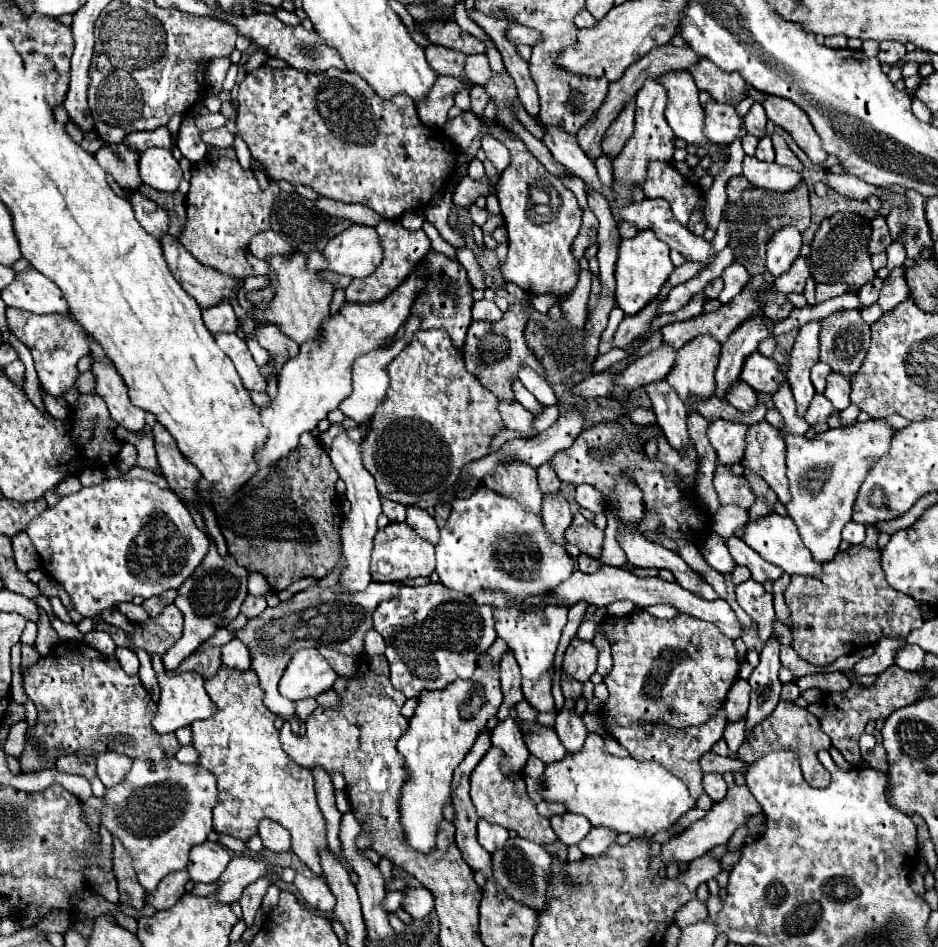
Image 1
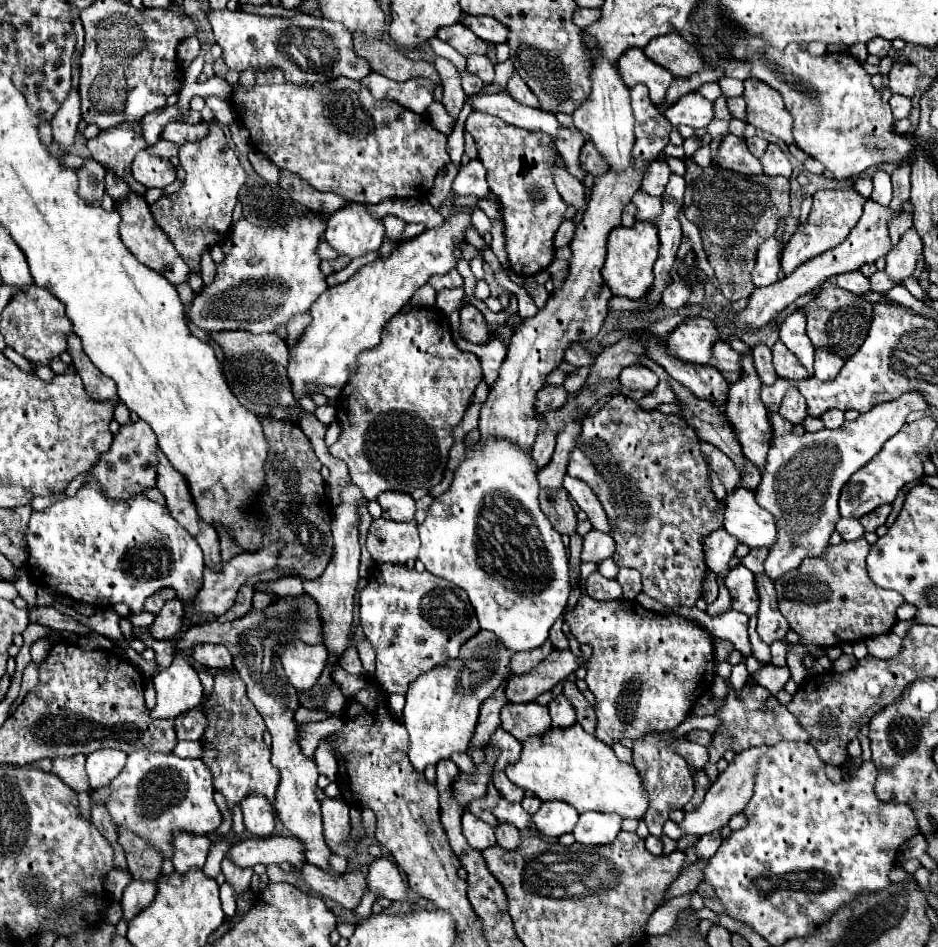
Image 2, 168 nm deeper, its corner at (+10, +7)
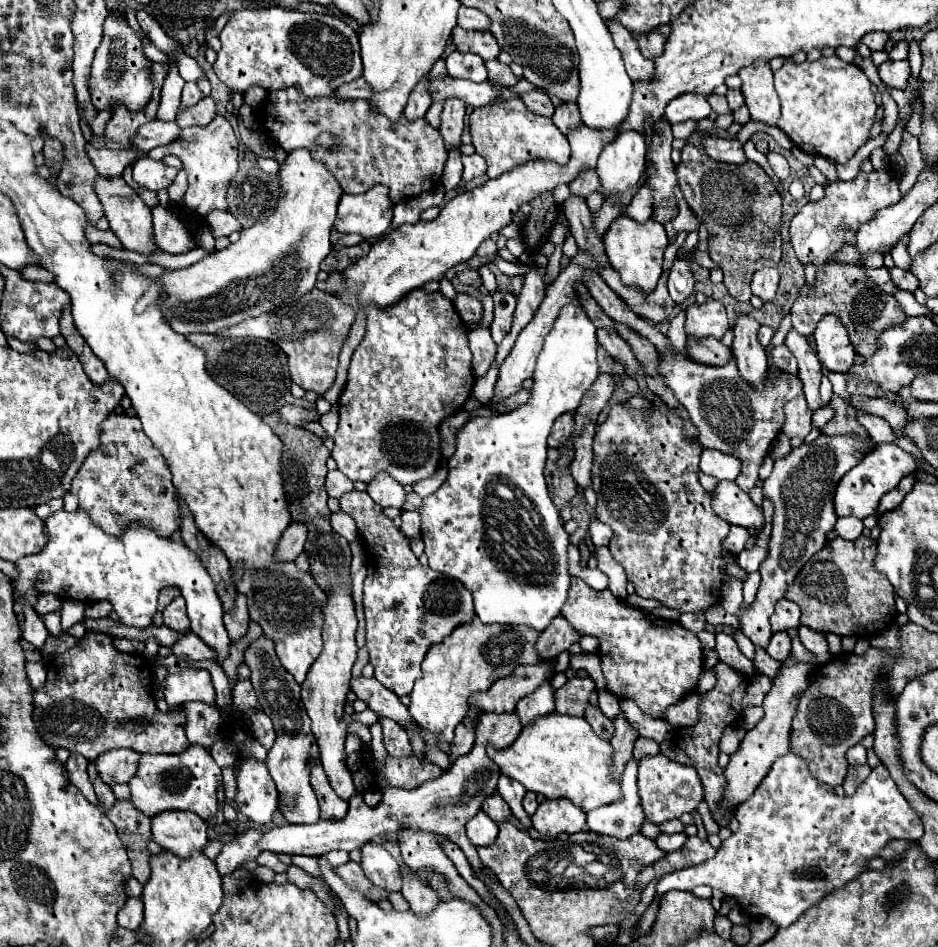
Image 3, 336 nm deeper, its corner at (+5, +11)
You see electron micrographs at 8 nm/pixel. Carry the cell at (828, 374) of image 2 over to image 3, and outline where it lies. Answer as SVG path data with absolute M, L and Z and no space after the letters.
M823 317L813 337L817 341L817 355L829 371L847 373L851 369L855 351L845 333L845 327L841 325L841 321L837 321L837 317Z

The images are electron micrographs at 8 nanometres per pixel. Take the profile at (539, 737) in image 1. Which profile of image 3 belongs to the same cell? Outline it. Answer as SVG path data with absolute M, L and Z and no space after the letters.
M545 683L535 693L523 697L515 707L515 715L521 719L523 727L527 727L533 719L549 715L553 711L555 711L553 709L553 689L551 689L549 683Z

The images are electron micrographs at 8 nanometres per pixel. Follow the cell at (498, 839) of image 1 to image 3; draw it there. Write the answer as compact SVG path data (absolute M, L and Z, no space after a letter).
M479 811L473 819L467 821L467 837L473 845L491 845L499 833L499 827L483 813Z

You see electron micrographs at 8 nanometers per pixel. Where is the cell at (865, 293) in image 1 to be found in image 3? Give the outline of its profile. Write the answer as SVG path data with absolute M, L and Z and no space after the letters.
M891 267L889 273L891 273L891 281L897 285L897 289L905 289L905 291L913 293L919 287L919 281L911 271L903 271L899 267Z

